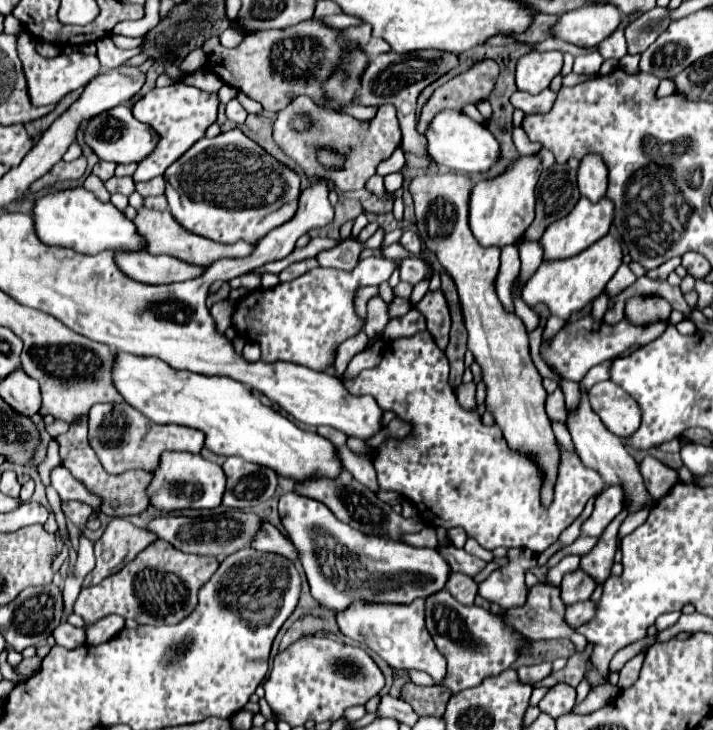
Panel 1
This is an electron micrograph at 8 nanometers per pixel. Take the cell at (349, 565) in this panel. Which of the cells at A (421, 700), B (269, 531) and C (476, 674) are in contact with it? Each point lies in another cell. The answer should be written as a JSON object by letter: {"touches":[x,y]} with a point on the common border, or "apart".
{"A":"apart","B":{"touches":[294,546]},"C":{"touches":[435,592]}}

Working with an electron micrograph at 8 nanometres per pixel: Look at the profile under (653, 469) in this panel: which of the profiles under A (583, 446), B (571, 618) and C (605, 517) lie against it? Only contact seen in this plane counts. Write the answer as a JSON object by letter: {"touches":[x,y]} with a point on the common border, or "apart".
{"A":{"touches":[644,483]},"B":"apart","C":"apart"}

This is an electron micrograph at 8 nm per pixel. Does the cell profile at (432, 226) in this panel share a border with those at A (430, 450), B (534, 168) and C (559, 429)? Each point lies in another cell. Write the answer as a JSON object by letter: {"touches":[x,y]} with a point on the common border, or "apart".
{"A":{"touches":[537,463]},"B":{"touches":[470,227]},"C":{"touches":[552,431]}}

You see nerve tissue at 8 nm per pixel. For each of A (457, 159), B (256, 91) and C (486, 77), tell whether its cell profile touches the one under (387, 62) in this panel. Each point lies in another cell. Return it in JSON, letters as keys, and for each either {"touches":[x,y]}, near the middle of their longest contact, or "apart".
{"A":{"touches":[425,143]},"B":{"touches":[380,53]},"C":{"touches":[417,130]}}

